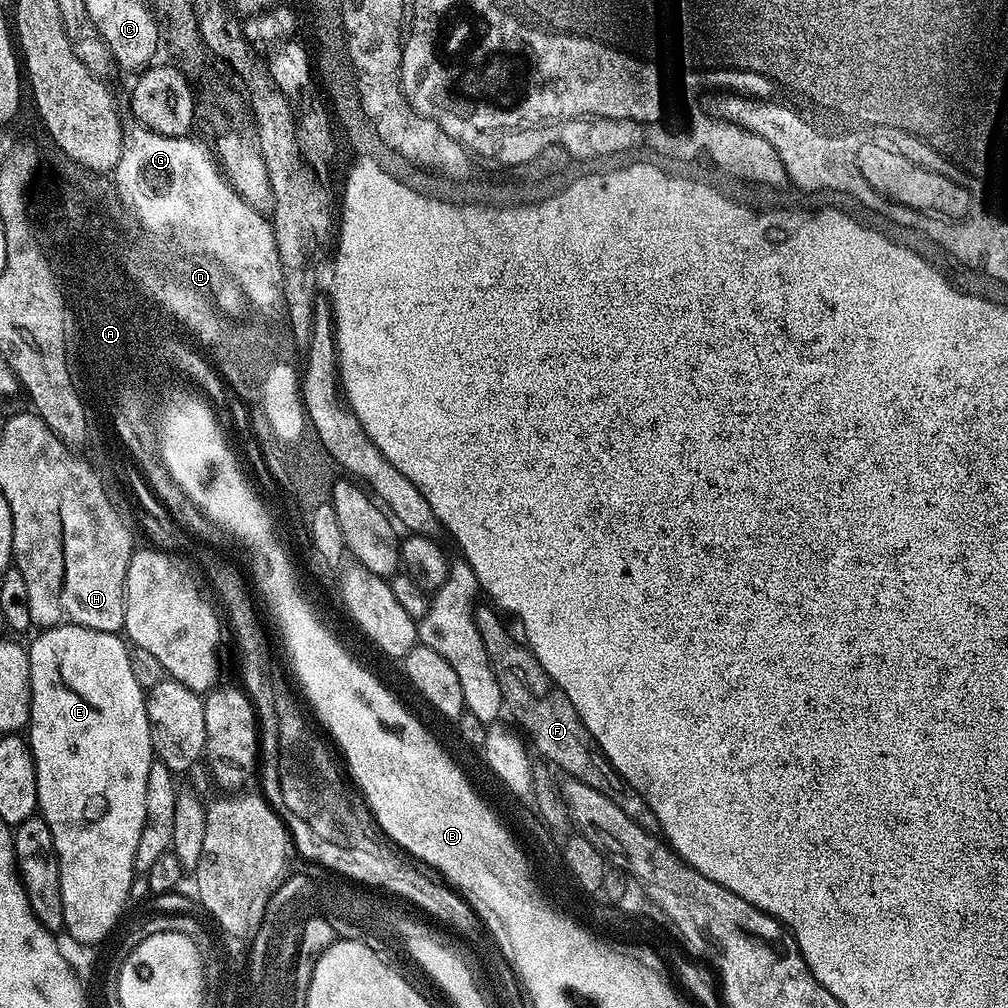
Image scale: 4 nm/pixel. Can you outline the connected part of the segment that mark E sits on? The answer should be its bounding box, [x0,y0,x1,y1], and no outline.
[26,624,154,943]

